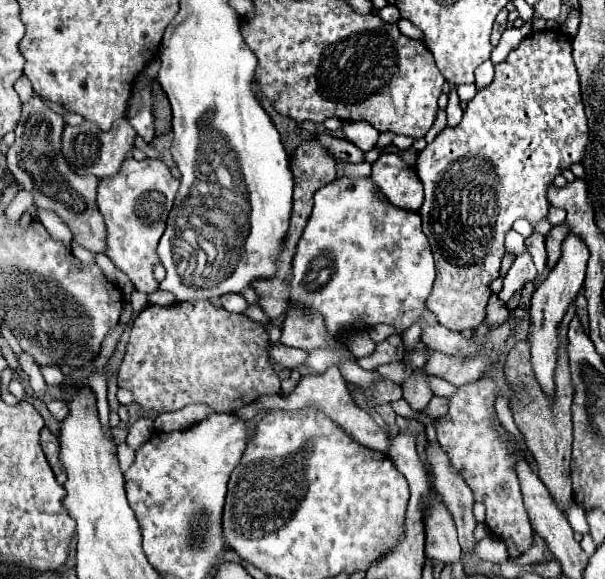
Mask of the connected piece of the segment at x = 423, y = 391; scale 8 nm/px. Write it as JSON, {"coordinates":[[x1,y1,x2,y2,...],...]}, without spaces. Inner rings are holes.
{"coordinates":[[415,370,415,376,407,378,401,384,403,398,409,402,409,406,413,410,423,410,429,404,429,400,433,398,433,392,431,392,431,388,427,384,427,378,429,376,423,370]]}

